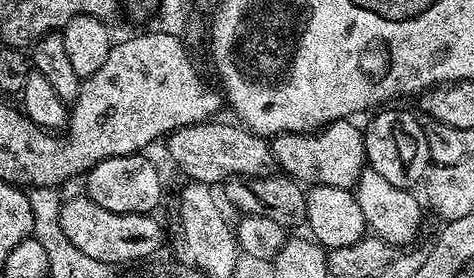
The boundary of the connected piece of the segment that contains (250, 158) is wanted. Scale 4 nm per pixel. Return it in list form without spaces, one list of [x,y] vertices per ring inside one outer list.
[[[208,121],[178,127],[166,136],[167,151],[171,159],[184,171],[188,180],[208,185],[219,185],[228,179],[265,177],[276,170],[270,142],[262,135],[255,135],[238,122],[219,123]]]

